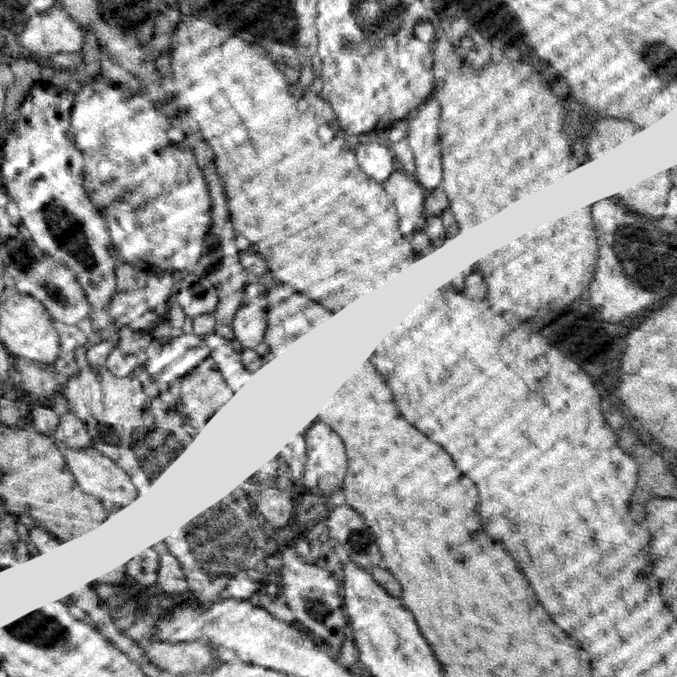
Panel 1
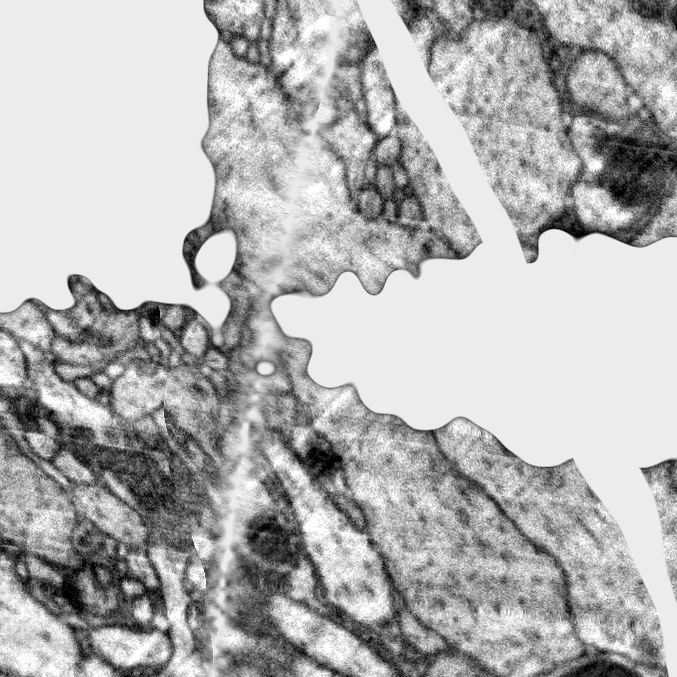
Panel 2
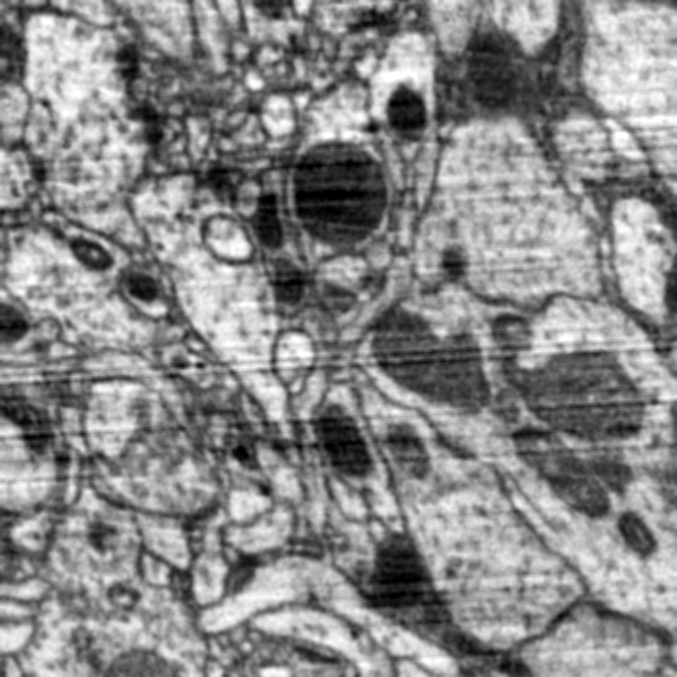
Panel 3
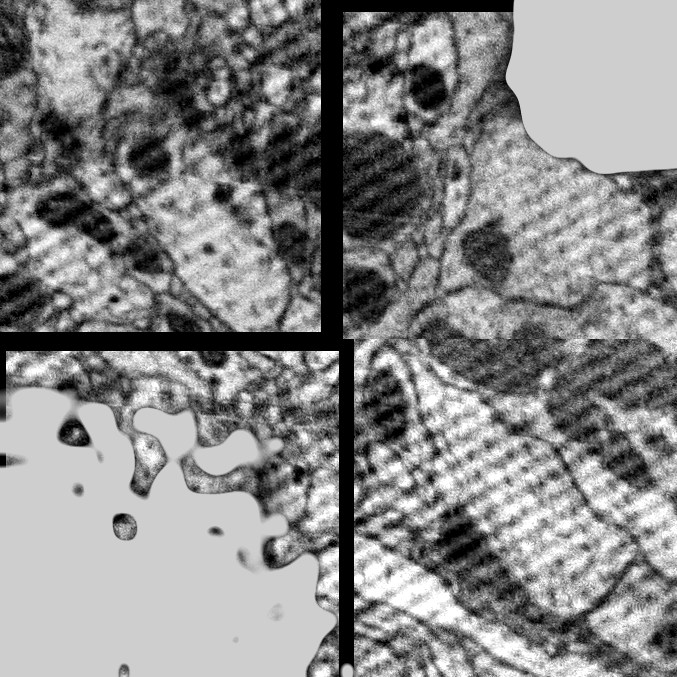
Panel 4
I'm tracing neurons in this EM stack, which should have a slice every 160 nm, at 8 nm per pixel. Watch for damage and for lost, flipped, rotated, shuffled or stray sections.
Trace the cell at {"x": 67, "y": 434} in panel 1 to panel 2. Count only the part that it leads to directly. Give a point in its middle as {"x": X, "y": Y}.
{"x": 77, "y": 471}

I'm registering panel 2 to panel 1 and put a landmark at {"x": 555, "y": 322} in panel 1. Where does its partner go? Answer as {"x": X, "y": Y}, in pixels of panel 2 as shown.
{"x": 533, "y": 227}

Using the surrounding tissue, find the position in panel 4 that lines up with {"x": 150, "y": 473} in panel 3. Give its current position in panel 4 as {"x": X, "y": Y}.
{"x": 188, "y": 468}

